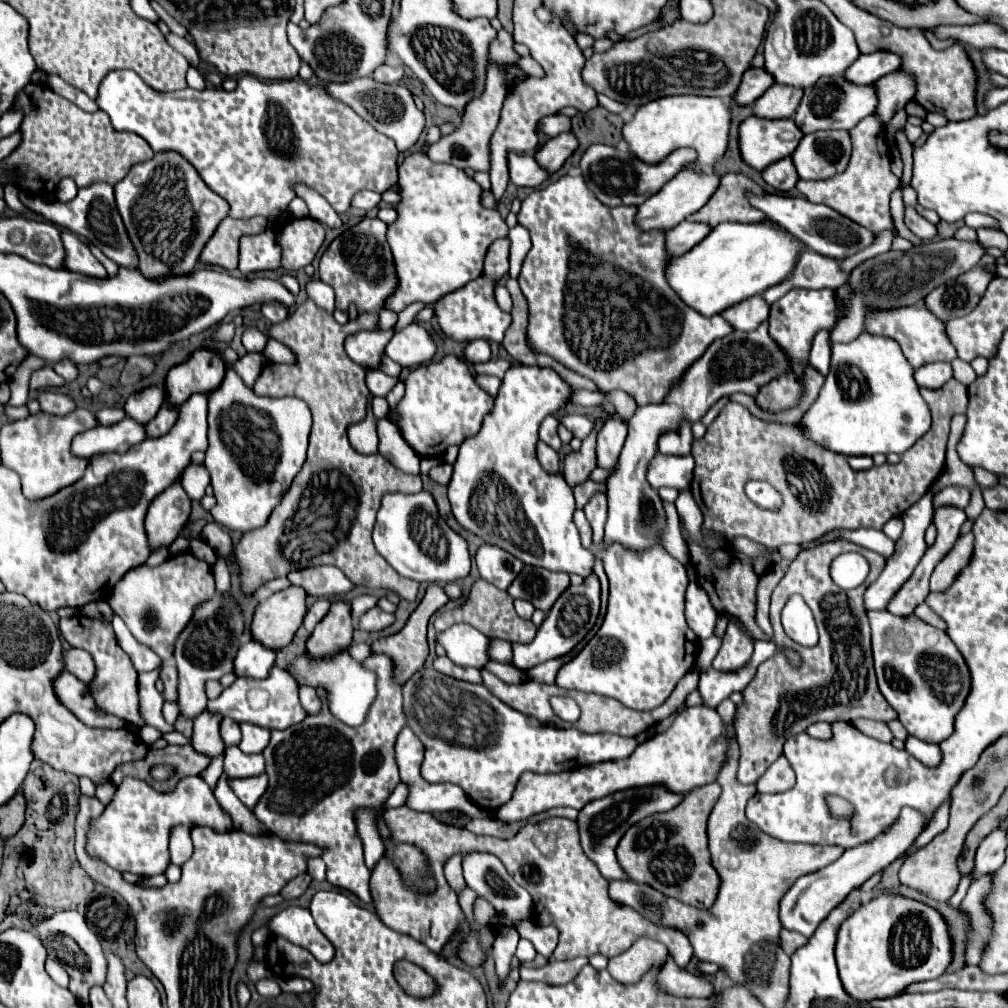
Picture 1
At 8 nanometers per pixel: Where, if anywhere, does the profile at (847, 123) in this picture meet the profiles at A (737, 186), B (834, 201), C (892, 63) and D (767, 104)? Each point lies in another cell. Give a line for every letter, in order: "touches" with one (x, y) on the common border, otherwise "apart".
A: apart
B: touches (860, 120)
C: touches (855, 83)
D: touches (798, 104)

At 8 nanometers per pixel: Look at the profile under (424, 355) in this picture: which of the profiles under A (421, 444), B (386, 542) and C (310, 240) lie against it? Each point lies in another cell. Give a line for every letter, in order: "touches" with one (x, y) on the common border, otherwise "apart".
A: touches (422, 364)
B: apart
C: apart

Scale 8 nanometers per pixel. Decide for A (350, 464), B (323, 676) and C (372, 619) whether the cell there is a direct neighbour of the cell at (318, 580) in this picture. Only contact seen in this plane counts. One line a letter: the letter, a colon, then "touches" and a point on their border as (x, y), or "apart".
A: touches (326, 564)
B: apart
C: apart

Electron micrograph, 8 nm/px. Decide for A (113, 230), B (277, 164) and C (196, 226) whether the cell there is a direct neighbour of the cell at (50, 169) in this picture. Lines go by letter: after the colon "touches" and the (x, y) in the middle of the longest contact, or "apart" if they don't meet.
A: touches (99, 182)
B: touches (127, 131)
C: touches (133, 165)

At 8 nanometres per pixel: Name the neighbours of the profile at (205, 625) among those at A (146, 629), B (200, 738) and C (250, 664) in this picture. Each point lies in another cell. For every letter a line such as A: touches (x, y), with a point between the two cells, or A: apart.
A: touches (185, 627)
B: touches (199, 715)
C: touches (235, 655)

